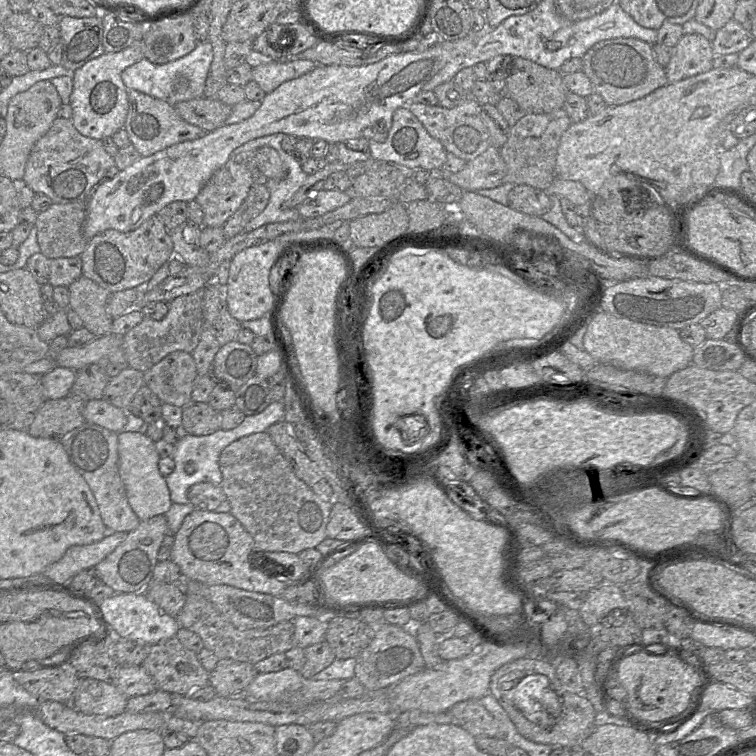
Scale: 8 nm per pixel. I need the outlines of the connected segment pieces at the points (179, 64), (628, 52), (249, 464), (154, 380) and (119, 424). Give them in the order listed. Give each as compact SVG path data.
M201 41L186 56L166 64L153 64L142 58L129 66L121 73L121 78L127 89L133 89L153 98L175 106L182 101L204 97L205 83L213 59L213 50L210 42Z
M636 38L600 41L593 45L581 59L581 71L590 80L594 93L600 95L610 107L636 101L668 84L665 68L657 62L653 45Z
M266 431L230 443L221 452L219 466L222 473L220 486L230 503L230 513L253 537L252 553L283 551L299 554L302 550L316 548L327 537L332 502L322 498L297 477Z
M176 351L144 373L144 384L163 404L185 408L198 376L191 353Z
M104 398L85 402L83 416L86 422L116 433L123 431L127 423L127 411L115 407Z

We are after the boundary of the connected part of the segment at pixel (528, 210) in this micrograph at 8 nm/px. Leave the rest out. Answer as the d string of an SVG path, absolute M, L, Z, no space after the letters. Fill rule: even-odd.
M516 185L508 194L509 207L521 213L541 217L551 208L549 191L529 185Z

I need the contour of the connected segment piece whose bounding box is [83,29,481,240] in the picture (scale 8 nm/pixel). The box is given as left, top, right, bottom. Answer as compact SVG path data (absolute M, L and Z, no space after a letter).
M471 29L471 32L462 39L440 41L422 52L392 54L369 65L317 65L310 72L283 82L274 91L265 95L261 106L248 119L234 124L223 124L215 130L206 132L198 139L177 143L149 157L140 157L134 164L121 170L113 179L104 179L99 184L97 191L88 198L87 214L83 225L84 236L89 240L107 229L130 232L137 229L150 217L157 215L161 209L172 202L195 200L211 176L233 158L233 151L256 138L283 133L297 138L324 140L328 144L338 144L355 139L384 142L388 137L394 112L413 102L413 98L422 90L423 86L450 59L469 52L474 47L475 38L479 34L481 33L472 33Z

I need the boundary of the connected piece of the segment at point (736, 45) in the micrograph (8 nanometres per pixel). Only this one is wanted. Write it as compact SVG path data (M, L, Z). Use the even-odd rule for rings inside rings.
M731 18L721 29L716 30L711 42L715 56L736 53L739 54L753 41L750 31Z

